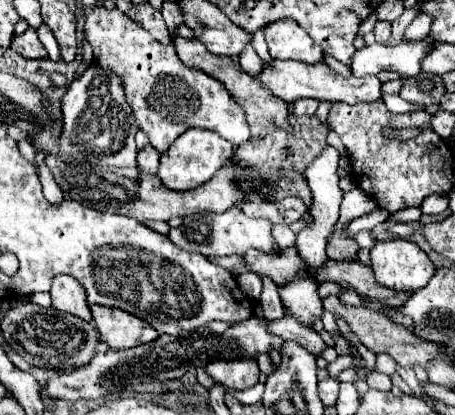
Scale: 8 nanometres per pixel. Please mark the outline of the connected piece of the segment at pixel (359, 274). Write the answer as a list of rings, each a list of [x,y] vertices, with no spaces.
[[[326,260],[324,268],[320,268],[320,272],[316,272],[316,276],[320,276],[320,282],[340,284],[342,288],[354,290],[362,298],[366,298],[370,302],[380,302],[384,306],[398,306],[410,296],[410,292],[394,292],[394,290],[380,286],[374,280],[372,268],[362,262],[356,262],[356,260],[354,262]]]

